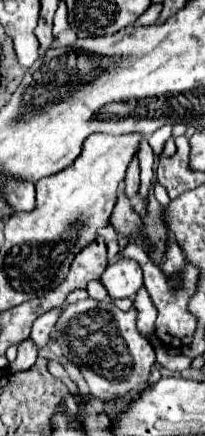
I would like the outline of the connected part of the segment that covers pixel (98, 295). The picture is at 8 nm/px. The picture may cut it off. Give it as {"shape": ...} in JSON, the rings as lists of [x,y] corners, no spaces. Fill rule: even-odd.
{"shape":[[[92,281],[92,283],[86,287],[86,291],[92,299],[98,301],[106,301],[106,299],[108,299],[108,293],[106,293],[106,287],[102,285],[102,281]]]}

